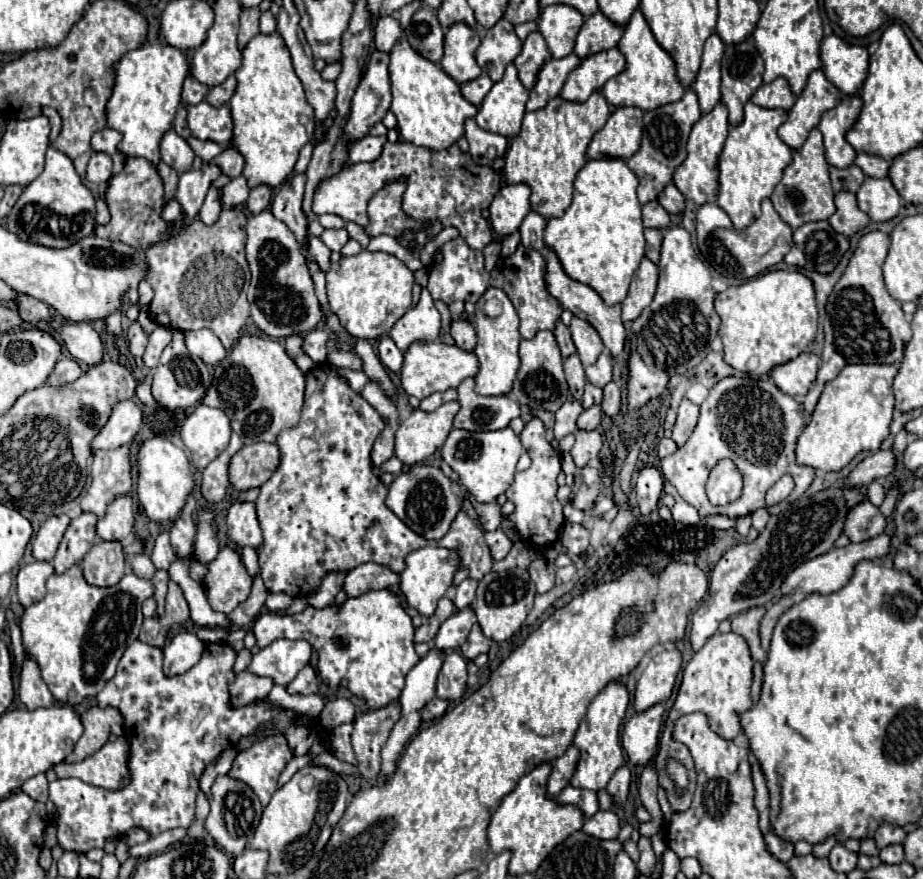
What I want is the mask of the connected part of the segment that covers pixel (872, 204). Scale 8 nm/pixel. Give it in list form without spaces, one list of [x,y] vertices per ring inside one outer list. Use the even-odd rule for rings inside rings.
[[[866,177],[856,197],[858,197],[860,209],[876,223],[894,219],[902,207],[900,195],[890,183],[890,179]]]

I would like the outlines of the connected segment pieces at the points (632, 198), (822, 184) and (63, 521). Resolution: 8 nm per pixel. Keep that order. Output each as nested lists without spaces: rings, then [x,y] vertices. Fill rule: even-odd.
[[[622,159],[588,161],[574,181],[572,205],[558,219],[548,219],[544,241],[560,259],[564,271],[592,287],[606,305],[618,305],[644,257],[642,205],[636,197],[638,179]]]
[[[812,129],[804,147],[794,151],[792,163],[786,167],[782,181],[776,185],[776,191],[772,195],[772,205],[792,229],[798,229],[810,221],[826,221],[836,213],[834,191],[830,185],[828,163],[824,157],[824,141],[818,129]]]
[[[52,515],[50,519],[46,519],[46,523],[40,527],[36,537],[32,539],[34,559],[52,561],[68,523],[70,523],[70,519],[66,515]]]

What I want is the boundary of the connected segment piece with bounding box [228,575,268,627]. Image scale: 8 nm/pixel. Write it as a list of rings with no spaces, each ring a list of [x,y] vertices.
[[[258,575],[256,581],[254,581],[254,587],[252,587],[250,597],[248,597],[244,603],[240,603],[240,605],[228,615],[230,621],[234,623],[234,627],[248,627],[250,623],[254,623],[254,619],[260,615],[260,609],[264,607],[266,597],[268,597],[268,591],[266,591],[260,575]]]

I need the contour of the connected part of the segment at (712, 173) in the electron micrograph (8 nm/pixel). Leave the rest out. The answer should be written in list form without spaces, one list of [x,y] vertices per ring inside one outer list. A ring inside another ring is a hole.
[[[722,103],[714,107],[708,115],[702,115],[700,121],[692,127],[692,133],[688,137],[688,157],[686,161],[676,169],[674,173],[674,185],[680,189],[680,193],[692,201],[694,205],[704,205],[704,203],[716,203],[720,183],[718,183],[718,157],[724,149],[724,141],[728,137],[728,111]]]

